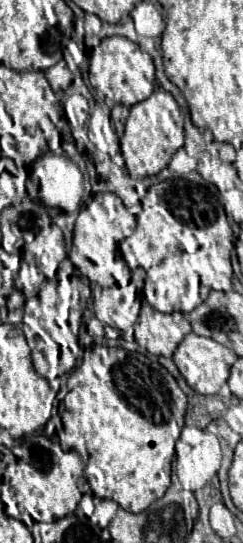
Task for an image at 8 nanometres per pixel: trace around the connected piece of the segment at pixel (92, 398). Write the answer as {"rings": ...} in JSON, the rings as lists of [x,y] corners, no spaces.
{"rings":[[[95,345],[87,353],[87,357],[82,359],[81,365],[68,377],[69,392],[63,400],[65,411],[61,414],[65,431],[57,434],[63,450],[75,449],[84,460],[85,478],[93,495],[112,499],[131,513],[145,511],[155,499],[159,499],[167,491],[171,483],[171,461],[175,455],[175,443],[179,439],[187,409],[187,397],[179,389],[171,373],[157,363],[155,381],[153,369],[143,361],[149,359],[141,353]]]}

